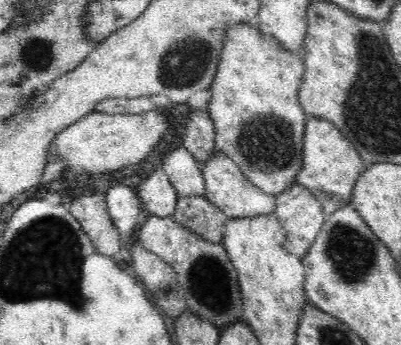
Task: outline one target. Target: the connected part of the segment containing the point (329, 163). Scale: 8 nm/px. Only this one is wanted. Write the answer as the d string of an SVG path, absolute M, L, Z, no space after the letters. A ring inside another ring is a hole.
M308 117L304 129L303 166L296 176L296 183L307 188L323 205L325 214L330 215L350 204L355 181L367 166L351 141L333 123Z

